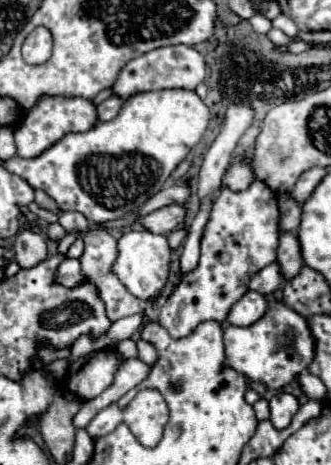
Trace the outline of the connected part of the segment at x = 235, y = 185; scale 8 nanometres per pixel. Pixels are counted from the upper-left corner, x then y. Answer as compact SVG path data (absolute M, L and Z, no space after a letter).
M241 156L241 158L235 158L231 162L231 168L223 176L223 186L239 192L239 190L245 190L253 180L255 178L253 178L253 174L249 170L249 160L245 160L245 156Z

